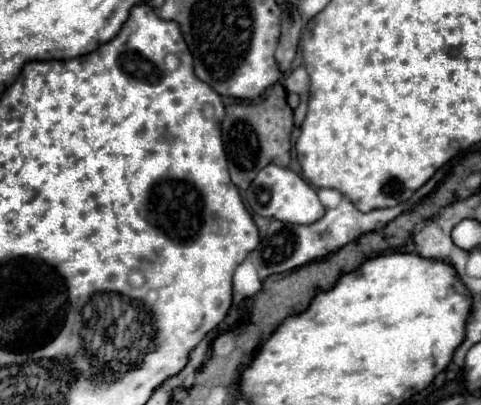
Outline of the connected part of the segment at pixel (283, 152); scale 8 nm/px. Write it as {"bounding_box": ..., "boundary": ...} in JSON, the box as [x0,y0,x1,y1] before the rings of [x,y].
{"bounding_box":[222,83,292,189],"boundary":[[[276,83],[270,89],[270,95],[262,103],[254,105],[228,105],[226,115],[222,119],[222,139],[224,139],[224,151],[228,155],[228,167],[230,177],[236,187],[248,189],[252,183],[252,177],[260,169],[264,169],[270,163],[276,163],[280,167],[288,167],[290,163],[290,133],[292,133],[292,109],[286,101],[286,91],[280,83]]]}

